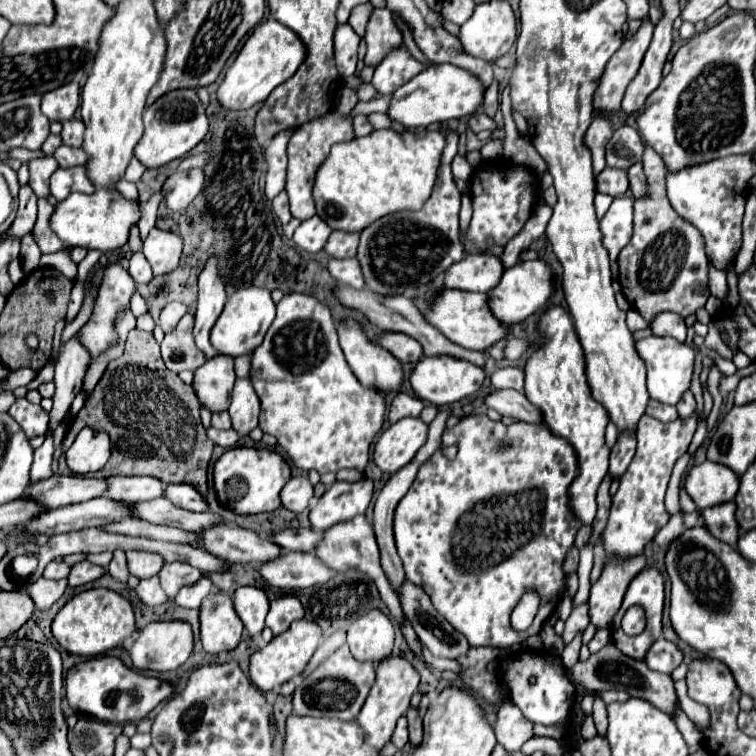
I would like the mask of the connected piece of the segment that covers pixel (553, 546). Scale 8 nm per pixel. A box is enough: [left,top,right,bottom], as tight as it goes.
[394,415,580,649]

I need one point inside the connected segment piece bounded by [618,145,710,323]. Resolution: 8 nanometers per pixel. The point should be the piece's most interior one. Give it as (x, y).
(663, 268)

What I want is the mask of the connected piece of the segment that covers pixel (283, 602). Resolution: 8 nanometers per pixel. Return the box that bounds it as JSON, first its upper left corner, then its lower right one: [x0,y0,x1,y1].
[266,595,304,635]

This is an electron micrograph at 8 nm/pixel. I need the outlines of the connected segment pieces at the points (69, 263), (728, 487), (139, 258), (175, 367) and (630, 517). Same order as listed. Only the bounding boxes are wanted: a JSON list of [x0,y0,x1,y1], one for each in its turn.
[[42,245,76,279],[684,461,740,509],[128,253,154,285],[162,313,206,373],[604,415,696,561]]

